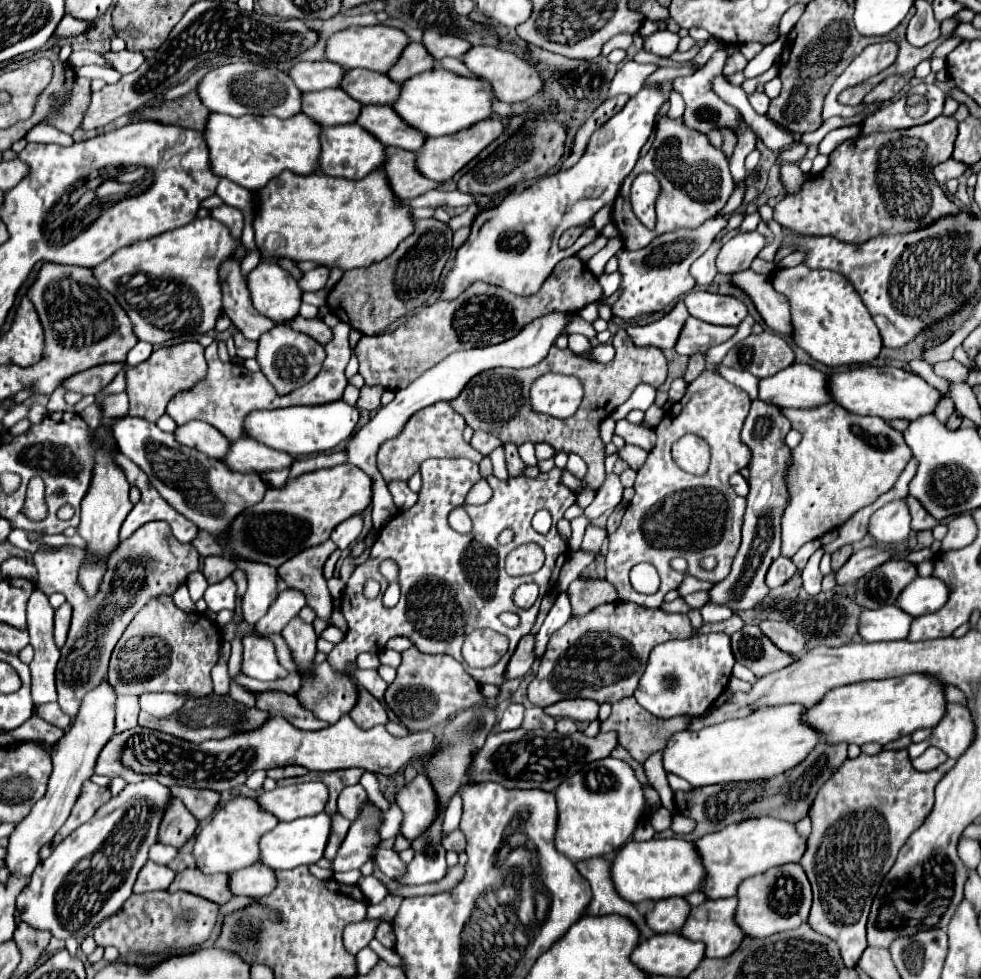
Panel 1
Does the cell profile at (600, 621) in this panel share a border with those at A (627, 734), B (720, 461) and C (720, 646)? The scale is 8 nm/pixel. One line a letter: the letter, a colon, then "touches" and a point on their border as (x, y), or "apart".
A: touches (621, 699)
B: touches (638, 604)
C: touches (649, 655)

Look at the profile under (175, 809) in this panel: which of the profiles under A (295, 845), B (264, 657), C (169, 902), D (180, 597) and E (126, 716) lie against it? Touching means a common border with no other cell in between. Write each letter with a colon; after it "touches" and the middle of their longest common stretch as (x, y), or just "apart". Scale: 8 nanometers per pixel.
A: apart
B: apart
C: apart
D: apart
E: apart

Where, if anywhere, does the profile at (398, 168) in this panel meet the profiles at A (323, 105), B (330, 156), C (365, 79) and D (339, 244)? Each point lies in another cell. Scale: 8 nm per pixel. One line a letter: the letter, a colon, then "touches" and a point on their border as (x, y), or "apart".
A: apart
B: touches (385, 157)
C: apart
D: touches (390, 186)

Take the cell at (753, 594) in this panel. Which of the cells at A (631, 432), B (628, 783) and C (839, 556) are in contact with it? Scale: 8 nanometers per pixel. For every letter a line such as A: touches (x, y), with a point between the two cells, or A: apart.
A: apart
B: apart
C: apart

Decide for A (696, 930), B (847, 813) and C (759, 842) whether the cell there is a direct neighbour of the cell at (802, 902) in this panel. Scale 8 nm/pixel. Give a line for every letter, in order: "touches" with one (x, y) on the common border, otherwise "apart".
A: touches (736, 921)
B: touches (810, 889)
C: touches (762, 872)

